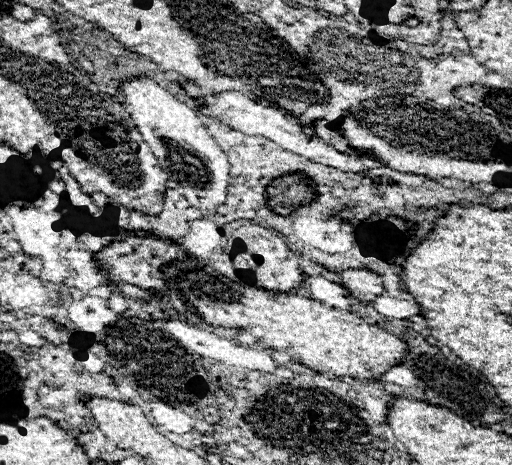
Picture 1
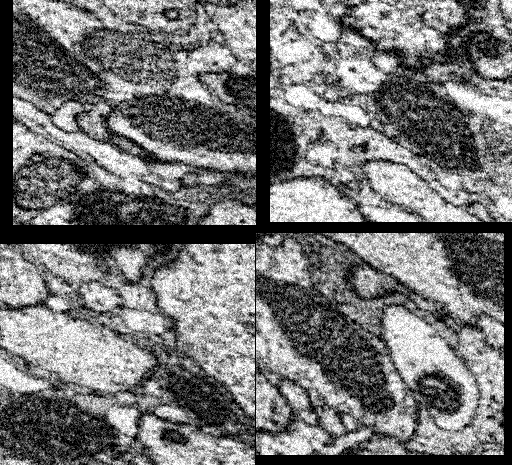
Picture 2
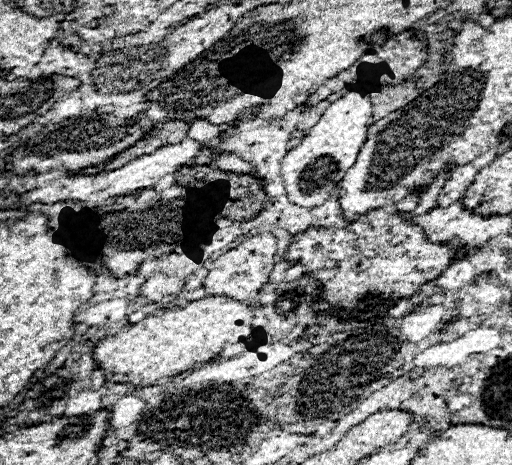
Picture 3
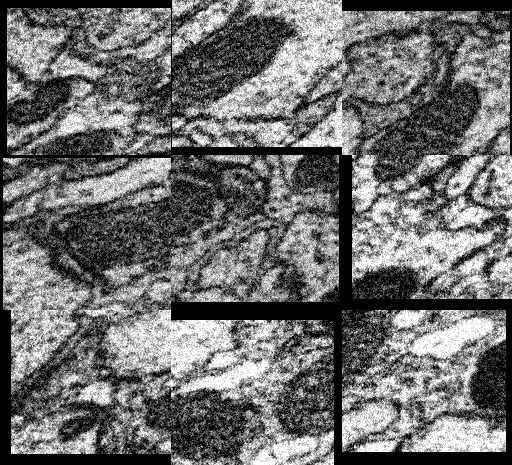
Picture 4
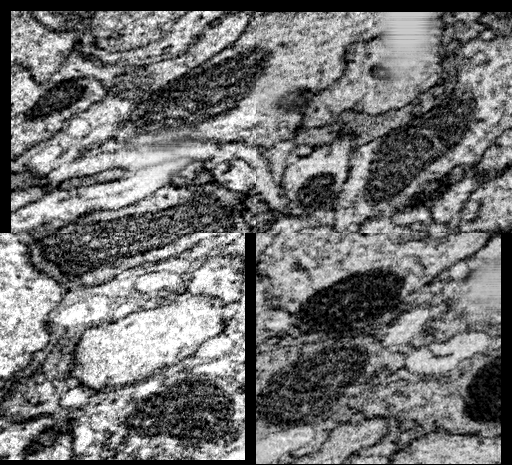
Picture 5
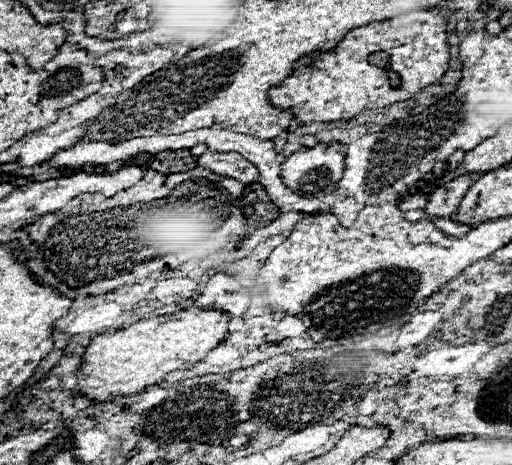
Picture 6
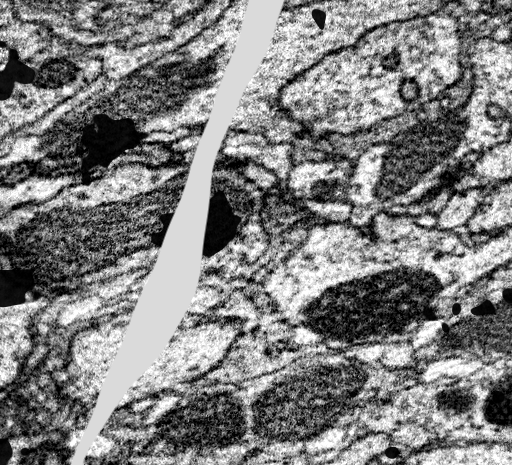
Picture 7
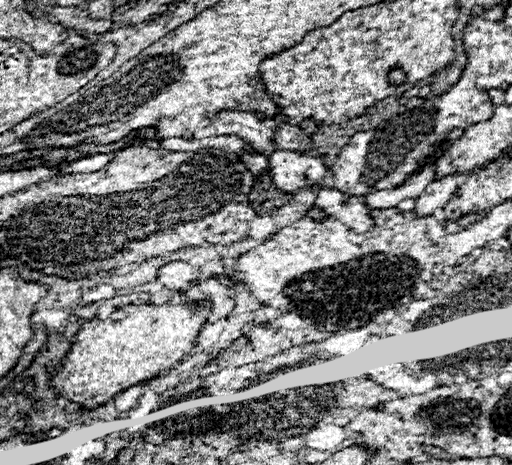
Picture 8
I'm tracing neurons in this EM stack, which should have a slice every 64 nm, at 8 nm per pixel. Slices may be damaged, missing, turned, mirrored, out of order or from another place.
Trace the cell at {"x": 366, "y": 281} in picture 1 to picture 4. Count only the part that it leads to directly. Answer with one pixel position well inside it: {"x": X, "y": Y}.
{"x": 171, "y": 281}

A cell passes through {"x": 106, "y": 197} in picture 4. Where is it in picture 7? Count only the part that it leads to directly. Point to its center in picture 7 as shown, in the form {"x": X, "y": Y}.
{"x": 0, "y": 200}

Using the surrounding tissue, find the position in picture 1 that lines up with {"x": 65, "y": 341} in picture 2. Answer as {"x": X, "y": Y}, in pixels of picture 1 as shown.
{"x": 322, "y": 330}

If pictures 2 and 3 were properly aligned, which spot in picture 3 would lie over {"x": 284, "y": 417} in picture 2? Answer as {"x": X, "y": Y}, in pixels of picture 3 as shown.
{"x": 475, "y": 195}

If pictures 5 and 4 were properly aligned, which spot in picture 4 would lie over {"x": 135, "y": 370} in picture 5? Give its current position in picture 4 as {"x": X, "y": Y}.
{"x": 157, "y": 364}

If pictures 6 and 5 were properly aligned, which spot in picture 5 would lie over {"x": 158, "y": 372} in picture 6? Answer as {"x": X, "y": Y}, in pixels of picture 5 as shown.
{"x": 146, "y": 366}

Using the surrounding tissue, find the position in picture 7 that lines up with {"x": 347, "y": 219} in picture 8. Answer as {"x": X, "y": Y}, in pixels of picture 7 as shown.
{"x": 362, "y": 233}

